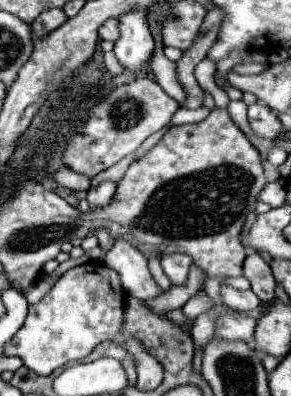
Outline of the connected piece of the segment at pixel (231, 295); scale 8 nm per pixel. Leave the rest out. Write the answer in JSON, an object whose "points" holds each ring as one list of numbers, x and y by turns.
{"points":[[222,288,220,292,222,292,222,304,226,304,234,310,246,312,246,310,258,310,262,306,262,302,258,300,258,296,254,296,252,290,238,292,234,288]]}

